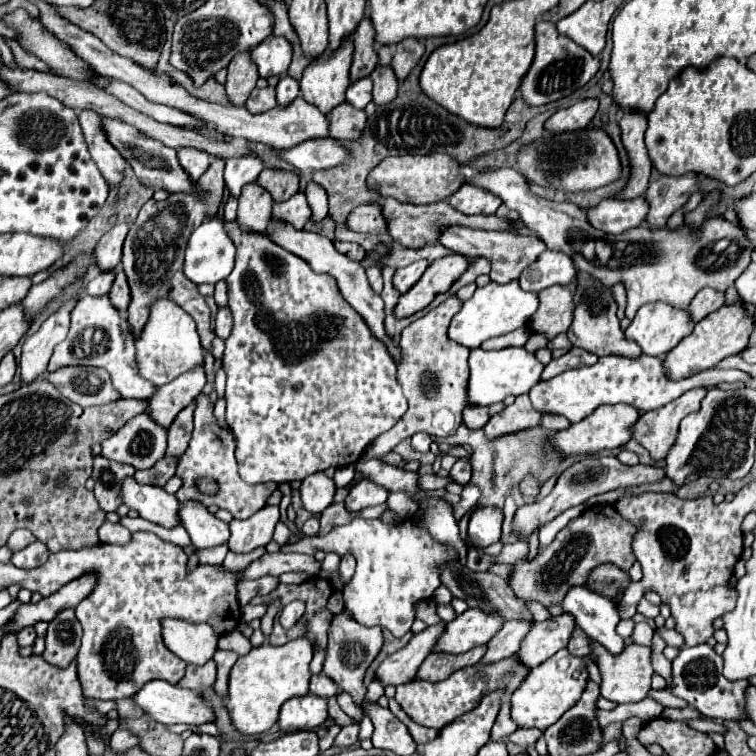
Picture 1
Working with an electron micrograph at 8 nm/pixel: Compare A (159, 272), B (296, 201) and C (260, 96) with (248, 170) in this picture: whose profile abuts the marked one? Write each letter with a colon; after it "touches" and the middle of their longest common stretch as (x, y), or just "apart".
A: touches (223, 173)
B: apart
C: apart

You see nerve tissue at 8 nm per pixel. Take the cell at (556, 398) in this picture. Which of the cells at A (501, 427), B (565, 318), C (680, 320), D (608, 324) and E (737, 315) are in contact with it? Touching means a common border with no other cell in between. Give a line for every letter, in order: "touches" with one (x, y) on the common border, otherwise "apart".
A: touches (532, 405)
B: apart
C: touches (653, 355)
D: touches (621, 356)
E: touches (685, 376)

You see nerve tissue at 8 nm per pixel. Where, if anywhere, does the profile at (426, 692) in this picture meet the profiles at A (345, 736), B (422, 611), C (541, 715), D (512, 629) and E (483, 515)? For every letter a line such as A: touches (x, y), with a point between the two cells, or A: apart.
A: apart
B: apart
C: touches (520, 684)
D: touches (496, 661)
E: apart

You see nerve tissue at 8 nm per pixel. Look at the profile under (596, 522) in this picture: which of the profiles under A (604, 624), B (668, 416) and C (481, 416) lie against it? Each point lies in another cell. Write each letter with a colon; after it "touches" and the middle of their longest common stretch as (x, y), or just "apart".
A: touches (571, 588)
B: apart
C: apart

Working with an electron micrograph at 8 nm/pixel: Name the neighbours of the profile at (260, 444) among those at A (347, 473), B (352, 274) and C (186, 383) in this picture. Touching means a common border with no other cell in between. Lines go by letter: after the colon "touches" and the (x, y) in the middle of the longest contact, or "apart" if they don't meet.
A: touches (345, 466)
B: touches (339, 291)
C: apart

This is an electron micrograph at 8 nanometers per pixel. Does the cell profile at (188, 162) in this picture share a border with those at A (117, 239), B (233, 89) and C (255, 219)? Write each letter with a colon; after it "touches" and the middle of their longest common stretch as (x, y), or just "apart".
A: apart
B: apart
C: apart

